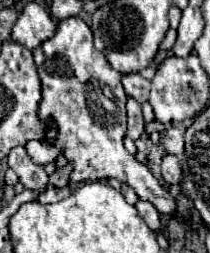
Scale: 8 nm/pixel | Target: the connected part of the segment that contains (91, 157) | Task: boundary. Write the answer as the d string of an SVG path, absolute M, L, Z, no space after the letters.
M81 17L59 21L55 35L37 47L33 57L43 85L39 117L55 119L57 123L59 137L55 147L61 147L63 155L73 163L69 183L115 177L133 187L139 199L151 201L161 215L175 213L175 197L153 177L145 163L137 161L137 157L123 147L123 135L127 129L127 95L121 85L121 73L107 63L101 51L95 49L93 33L87 23Z

